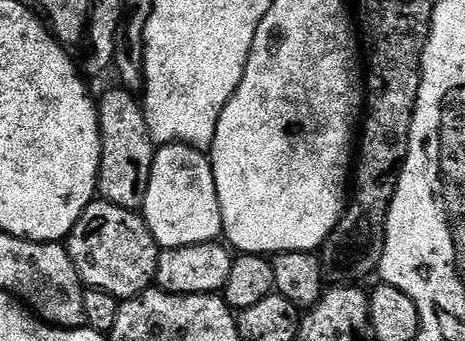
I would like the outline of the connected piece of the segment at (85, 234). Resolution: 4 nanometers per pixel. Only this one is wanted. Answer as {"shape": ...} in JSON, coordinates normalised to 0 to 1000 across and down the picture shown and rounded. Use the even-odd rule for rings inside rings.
{"shape":[[[202,581],[187,604],[187,616],[178,616],[170,651],[161,651],[161,663],[148,677],[144,724],[153,768],[161,768],[161,792],[185,848],[211,845],[213,853],[243,865],[254,883],[277,880],[318,850],[331,830],[338,771],[348,742],[325,674],[312,660],[310,630],[273,616],[265,604],[247,604],[215,581]]]}

